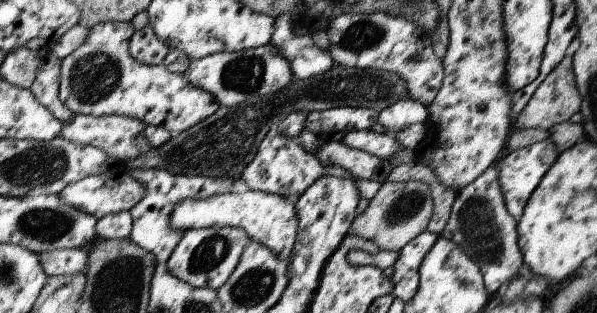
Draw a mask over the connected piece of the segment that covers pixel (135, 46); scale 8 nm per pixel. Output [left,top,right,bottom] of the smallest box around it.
[129,25,169,66]

